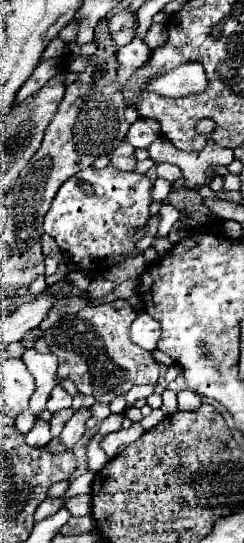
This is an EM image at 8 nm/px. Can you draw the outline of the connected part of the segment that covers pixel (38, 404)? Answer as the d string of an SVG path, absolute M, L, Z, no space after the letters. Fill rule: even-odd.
M33 348L24 352L22 360L29 372L35 378L35 392L31 396L31 412L35 418L45 410L45 402L49 398L49 392L53 390L55 382L55 372L57 372L57 356L55 354L41 354Z

